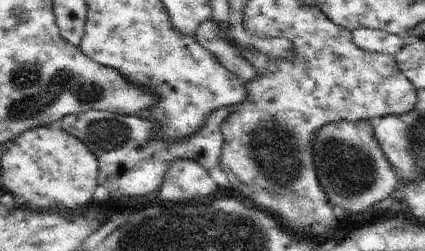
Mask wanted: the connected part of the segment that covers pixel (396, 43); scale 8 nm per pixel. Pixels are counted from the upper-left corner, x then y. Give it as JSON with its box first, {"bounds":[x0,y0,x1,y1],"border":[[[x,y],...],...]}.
{"bounds":[352,27,404,56],"border":[[[363,27],[352,33],[352,41],[359,48],[372,53],[387,53],[394,56],[403,48],[404,41],[399,35],[389,34],[381,29]]]}

